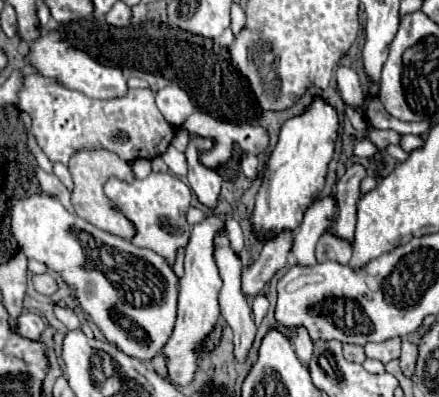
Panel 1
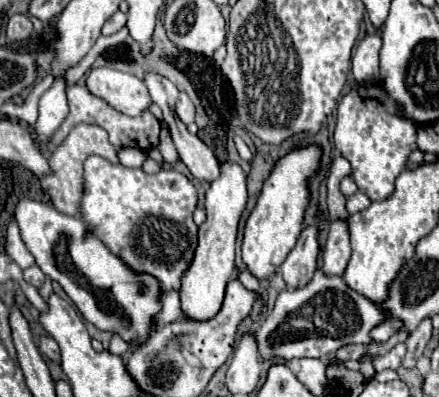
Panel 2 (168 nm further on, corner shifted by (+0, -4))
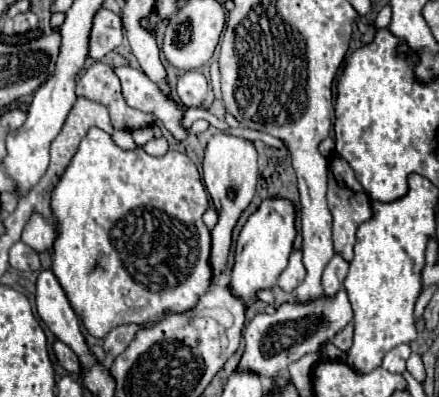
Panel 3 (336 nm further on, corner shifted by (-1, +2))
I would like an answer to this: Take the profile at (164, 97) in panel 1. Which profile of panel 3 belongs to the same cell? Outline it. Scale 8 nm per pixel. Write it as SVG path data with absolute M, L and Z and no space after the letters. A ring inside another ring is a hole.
M187 71L179 77L177 95L185 107L201 107L209 91L209 81L201 71Z

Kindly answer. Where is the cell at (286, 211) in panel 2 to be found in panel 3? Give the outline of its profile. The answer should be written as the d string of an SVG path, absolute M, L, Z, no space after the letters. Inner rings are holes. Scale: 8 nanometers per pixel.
M265 199L261 207L247 219L237 237L235 265L231 269L231 293L243 303L255 299L257 291L271 289L283 273L295 241L295 207L287 199Z

